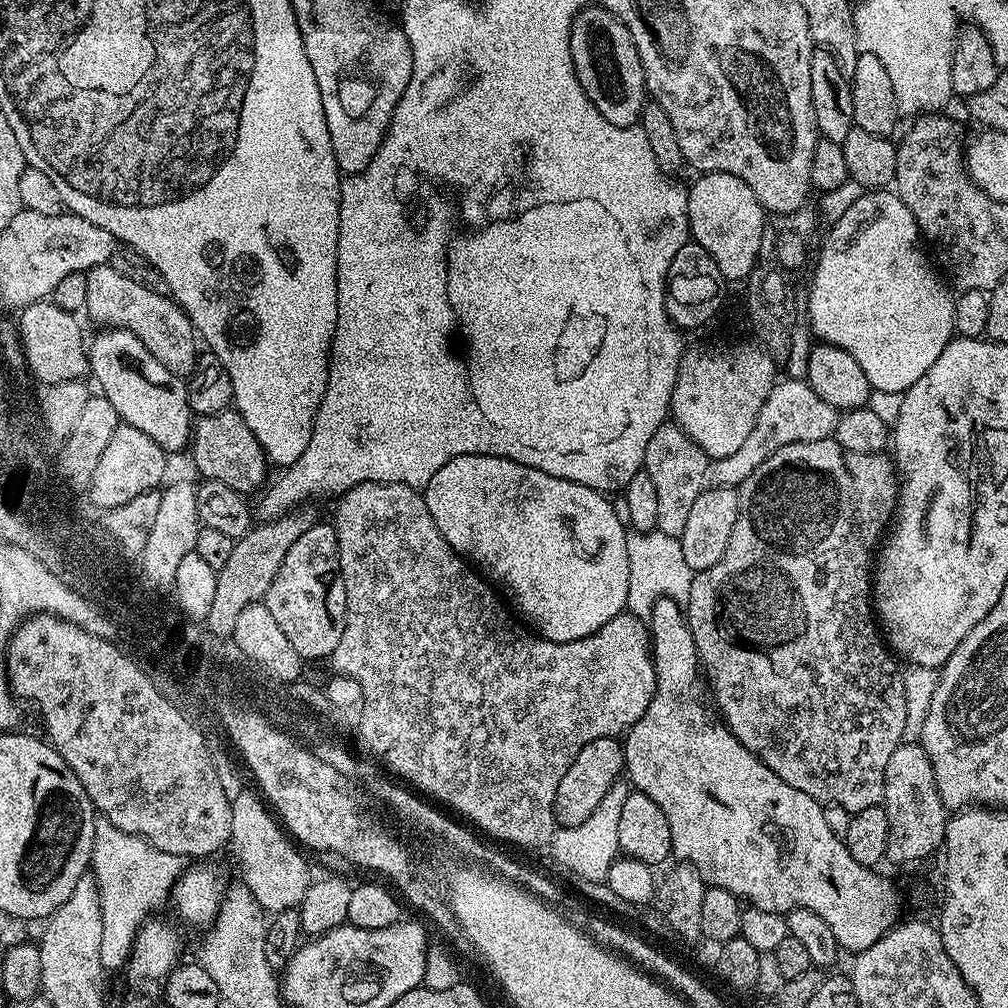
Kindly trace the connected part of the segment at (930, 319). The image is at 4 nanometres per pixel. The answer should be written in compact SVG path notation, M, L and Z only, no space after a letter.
M865 191L827 232L828 237L816 260L812 285L808 288L808 324L815 339L854 354L858 366L866 370L866 378L873 389L905 393L934 366L938 354L942 354L954 338L953 293L922 247L920 227L914 222L914 214L906 210L906 202L902 202L895 191Z

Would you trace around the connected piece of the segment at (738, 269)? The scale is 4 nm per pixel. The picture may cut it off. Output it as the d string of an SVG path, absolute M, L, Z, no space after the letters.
M705 172L695 178L697 180L688 188L688 226L691 239L701 244L710 258L714 258L725 281L747 281L752 269L757 267L756 255L764 244L766 213L763 206L758 198L754 198L754 190L750 190L750 186L742 182L742 178L734 178L734 174Z

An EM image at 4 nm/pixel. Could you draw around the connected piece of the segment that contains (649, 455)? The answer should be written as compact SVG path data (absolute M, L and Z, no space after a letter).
M666 422L654 430L654 438L646 446L643 472L650 474L658 494L658 522L655 531L680 537L694 506L694 498L704 491L710 476L710 458L675 422Z

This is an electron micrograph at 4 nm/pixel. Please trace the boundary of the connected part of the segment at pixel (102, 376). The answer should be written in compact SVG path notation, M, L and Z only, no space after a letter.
M109 328L100 330L96 337L91 337L88 349L88 367L91 379L96 379L96 384L102 395L109 400L110 405L117 411L119 419L125 424L142 430L142 434L154 438L158 446L162 446L165 453L173 454L179 448L187 449L192 439L194 427L194 413L188 401L188 385L179 376L175 376L134 334L130 334L121 328Z

